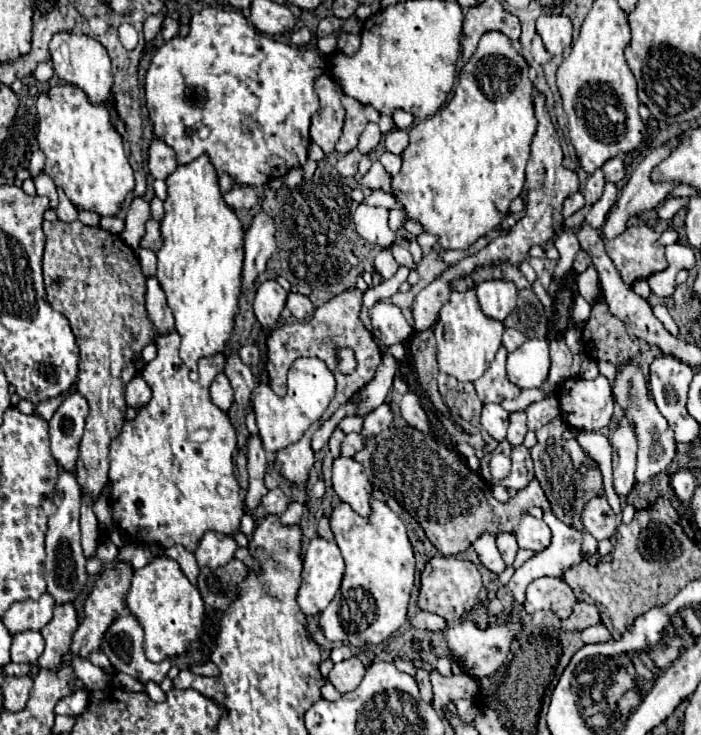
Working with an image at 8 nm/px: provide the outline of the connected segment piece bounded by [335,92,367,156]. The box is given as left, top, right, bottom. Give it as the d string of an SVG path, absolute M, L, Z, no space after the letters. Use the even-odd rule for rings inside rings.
M339 92L339 94L341 94L341 102L343 102L345 110L347 110L347 116L345 116L343 134L341 134L335 150L337 150L341 156L345 156L345 154L351 152L353 148L357 148L359 136L361 136L361 132L363 132L365 126L367 126L367 118L365 118L365 114L363 114L363 106L361 106L357 100L351 100L349 96L343 96L343 92Z

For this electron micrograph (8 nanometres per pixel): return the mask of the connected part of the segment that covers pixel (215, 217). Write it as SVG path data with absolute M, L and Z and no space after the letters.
M199 156L185 166L177 166L177 170L167 178L167 194L165 218L161 222L163 246L157 252L157 280L175 316L175 328L181 336L181 360L189 368L191 378L195 378L199 360L225 352L231 342L233 324L239 312L245 232L235 212L225 204L217 186L215 168L211 168L207 156Z

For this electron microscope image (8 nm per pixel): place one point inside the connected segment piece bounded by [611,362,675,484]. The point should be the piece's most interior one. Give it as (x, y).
(656, 445)

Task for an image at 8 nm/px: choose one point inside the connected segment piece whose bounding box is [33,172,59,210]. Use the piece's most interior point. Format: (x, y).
(44, 183)

